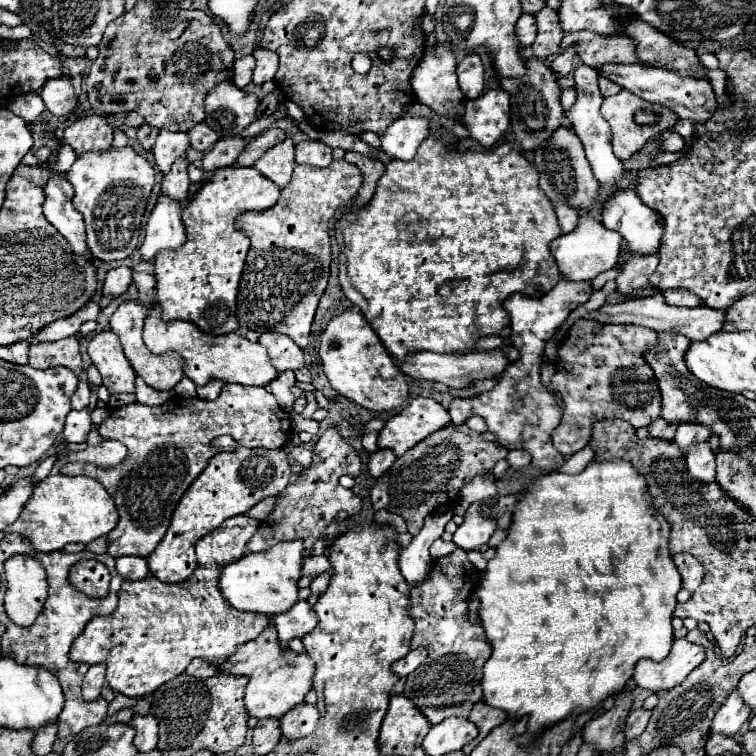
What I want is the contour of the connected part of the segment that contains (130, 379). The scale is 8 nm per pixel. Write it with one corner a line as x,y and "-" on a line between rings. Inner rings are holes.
99,331
89,341
89,357
103,377
103,385
109,393
133,393
135,391
135,371
123,349
119,337
113,331

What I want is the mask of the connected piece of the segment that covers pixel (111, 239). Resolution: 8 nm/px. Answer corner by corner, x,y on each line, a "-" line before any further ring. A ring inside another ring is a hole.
111,147
109,151
101,153
83,153
77,157
73,167
67,171
67,181
73,185
75,195
73,195
73,205
83,213
85,217
85,229
87,229
87,245
93,257
101,261
115,261
115,259
125,259
133,253
139,241
139,229
141,229
141,219
145,213
145,203
139,199
139,205
107,205
109,193
115,193
115,185
131,185
141,191
141,197
147,199
155,185
155,167
133,147
123,147
115,149

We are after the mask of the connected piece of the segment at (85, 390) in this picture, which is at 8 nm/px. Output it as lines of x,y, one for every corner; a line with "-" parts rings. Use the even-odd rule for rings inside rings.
81,379
77,391
73,393
73,409
85,409
89,405
89,397
91,397
89,385
85,379

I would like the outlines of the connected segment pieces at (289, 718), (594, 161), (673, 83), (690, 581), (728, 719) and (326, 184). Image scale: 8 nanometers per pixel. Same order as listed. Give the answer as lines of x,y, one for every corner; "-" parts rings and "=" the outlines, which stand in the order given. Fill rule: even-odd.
297,705
281,717
281,733
285,739
303,739
313,733
319,713
313,705
=
581,65
579,69
575,69
575,89
577,89
577,103
573,105
571,111
565,113
567,121
573,125
577,137
581,139
583,147
585,147
585,153
587,153
587,159
593,167
593,173
597,177
599,183
603,185
617,185
617,181
621,181
627,171
625,171
625,165
619,157
615,157
613,153
612,144
611,144
611,129
609,129
609,123
601,117
599,113
599,107
603,103
603,95
597,87
597,69
589,67
589,65
=
607,63
601,67
601,73
619,83
621,87
629,89
637,97
649,101
649,103
659,103
663,107
669,107
679,119
689,119
691,123
705,123
709,117
713,117
717,109
715,93
709,81
705,79
695,79
687,75
673,73
669,69
661,67
647,67
641,63
631,63
631,65
617,65
617,63
=
689,553
673,555
673,563
675,563
675,567
677,567
677,571
679,571
681,579
683,579
683,589
693,593
703,581
703,575
705,575
703,565
=
733,691
725,699
725,703
717,711
717,715
713,717
709,733
717,733
717,735
723,735
723,737
733,737
743,729
749,715
751,715
749,705
739,697
737,691
=
345,159
333,161
325,169
295,165
293,179
281,189
275,207
237,217
237,229
251,239
237,293
237,333
275,331
289,335
301,349
309,345
315,309
329,279
329,221
337,209
357,201
361,181
361,171

